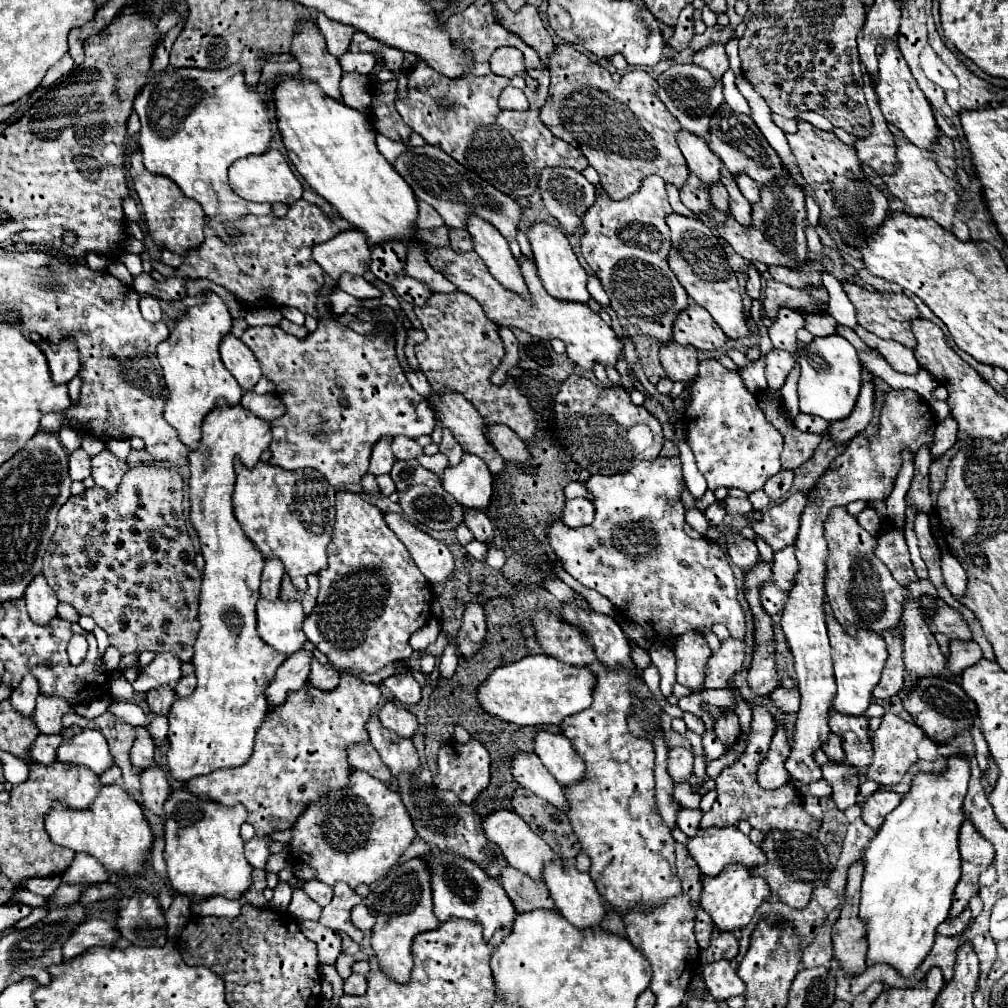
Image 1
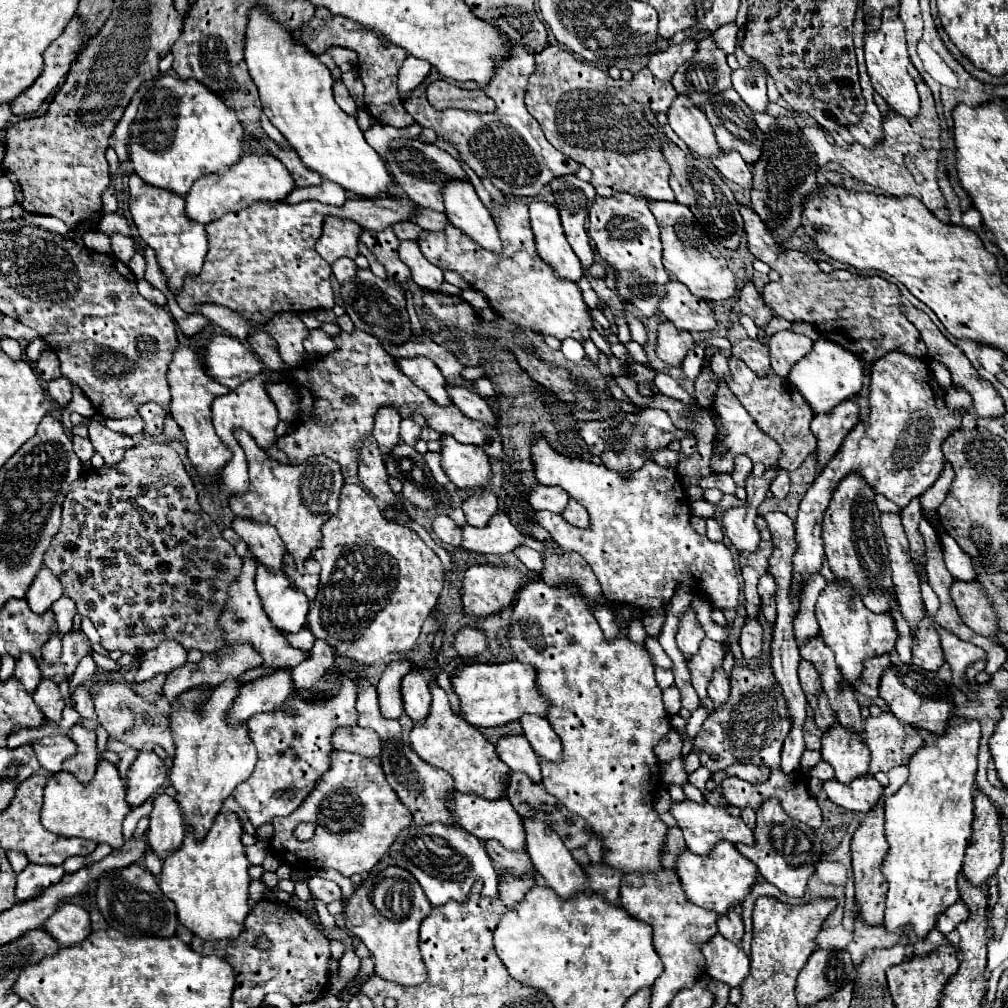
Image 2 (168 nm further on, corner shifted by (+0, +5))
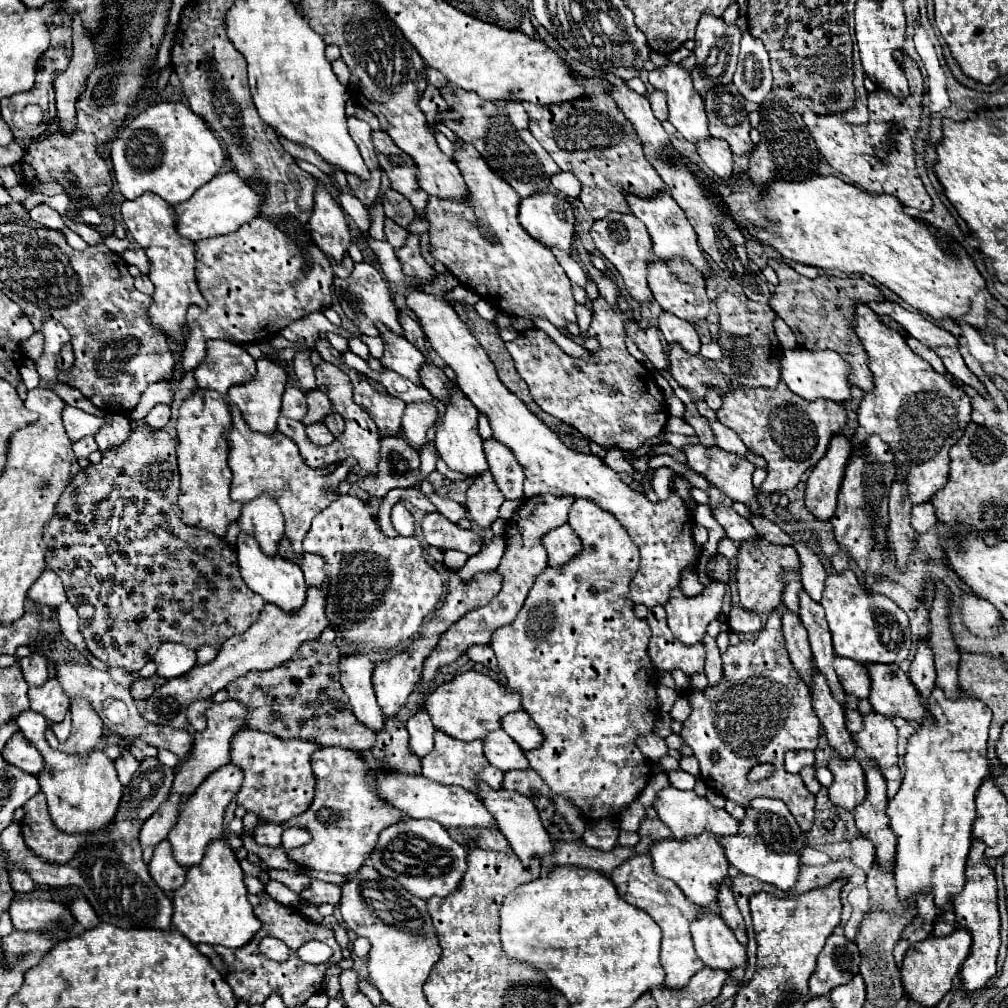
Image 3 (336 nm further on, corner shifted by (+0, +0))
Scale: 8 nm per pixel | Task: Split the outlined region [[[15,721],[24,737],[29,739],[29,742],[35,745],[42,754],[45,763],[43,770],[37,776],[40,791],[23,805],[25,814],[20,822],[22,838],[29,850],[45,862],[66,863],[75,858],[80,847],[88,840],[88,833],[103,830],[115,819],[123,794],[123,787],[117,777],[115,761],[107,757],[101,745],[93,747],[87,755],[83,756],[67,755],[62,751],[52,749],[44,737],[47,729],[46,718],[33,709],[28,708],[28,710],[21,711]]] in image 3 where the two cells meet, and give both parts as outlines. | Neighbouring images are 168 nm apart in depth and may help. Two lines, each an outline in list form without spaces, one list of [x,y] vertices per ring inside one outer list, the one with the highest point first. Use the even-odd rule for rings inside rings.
[[[33,709],[20,712],[15,720],[21,733],[42,754],[45,766],[37,779],[47,800],[47,807],[57,829],[64,834],[88,834],[103,830],[115,819],[123,787],[117,777],[115,761],[107,757],[101,745],[93,747],[87,755],[75,756],[52,749],[44,737],[47,721]]]
[[[39,791],[25,805],[21,835],[29,850],[45,862],[66,863],[75,858],[88,834],[64,834],[52,821],[44,793]]]

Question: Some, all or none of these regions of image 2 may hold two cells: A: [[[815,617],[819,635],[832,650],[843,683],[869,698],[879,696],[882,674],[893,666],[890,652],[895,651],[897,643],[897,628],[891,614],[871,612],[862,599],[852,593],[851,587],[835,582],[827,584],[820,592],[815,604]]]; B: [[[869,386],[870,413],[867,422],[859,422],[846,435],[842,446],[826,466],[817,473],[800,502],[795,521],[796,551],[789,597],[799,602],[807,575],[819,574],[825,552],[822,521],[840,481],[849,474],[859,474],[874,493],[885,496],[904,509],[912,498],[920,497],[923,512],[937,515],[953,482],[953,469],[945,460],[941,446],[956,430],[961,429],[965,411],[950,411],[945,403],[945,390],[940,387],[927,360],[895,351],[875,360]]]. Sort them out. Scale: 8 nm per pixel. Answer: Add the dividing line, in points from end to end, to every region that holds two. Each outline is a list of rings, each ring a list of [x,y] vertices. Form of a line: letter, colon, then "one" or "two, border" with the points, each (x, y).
A: two, border (889, 653), (870, 657), (863, 664), (863, 672), (854, 687)
B: two, border (944, 458), (937, 478), (920, 497)

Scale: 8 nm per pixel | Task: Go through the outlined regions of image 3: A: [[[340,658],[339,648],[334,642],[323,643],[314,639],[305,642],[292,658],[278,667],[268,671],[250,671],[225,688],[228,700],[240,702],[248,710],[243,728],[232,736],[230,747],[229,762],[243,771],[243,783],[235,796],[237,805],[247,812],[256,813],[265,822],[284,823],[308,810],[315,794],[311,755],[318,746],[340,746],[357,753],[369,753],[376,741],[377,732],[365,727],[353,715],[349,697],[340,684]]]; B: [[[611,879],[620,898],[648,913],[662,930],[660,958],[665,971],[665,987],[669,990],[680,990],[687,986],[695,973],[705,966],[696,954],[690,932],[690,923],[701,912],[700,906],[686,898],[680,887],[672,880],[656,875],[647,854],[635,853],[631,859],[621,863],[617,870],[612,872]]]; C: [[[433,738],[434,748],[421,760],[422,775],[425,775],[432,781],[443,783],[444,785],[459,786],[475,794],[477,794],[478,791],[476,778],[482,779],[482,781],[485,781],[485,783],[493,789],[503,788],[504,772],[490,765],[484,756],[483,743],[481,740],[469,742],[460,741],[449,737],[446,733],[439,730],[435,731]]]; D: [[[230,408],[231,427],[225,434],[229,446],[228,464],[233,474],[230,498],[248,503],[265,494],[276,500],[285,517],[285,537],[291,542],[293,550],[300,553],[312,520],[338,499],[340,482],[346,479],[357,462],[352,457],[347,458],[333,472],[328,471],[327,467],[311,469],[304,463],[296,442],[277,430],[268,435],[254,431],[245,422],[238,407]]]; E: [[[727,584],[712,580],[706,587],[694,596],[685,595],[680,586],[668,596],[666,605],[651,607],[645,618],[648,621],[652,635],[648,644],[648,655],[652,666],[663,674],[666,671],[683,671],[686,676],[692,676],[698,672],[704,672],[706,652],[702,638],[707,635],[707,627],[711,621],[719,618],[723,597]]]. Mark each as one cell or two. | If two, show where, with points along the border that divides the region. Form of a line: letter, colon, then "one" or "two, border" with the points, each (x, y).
A: two, border (243, 728), (251, 727), (256, 730), (270, 732), (284, 739), (310, 739), (319, 745)
B: one
C: one
D: one
E: two, border (663, 605), (668, 629), (685, 645), (700, 642)

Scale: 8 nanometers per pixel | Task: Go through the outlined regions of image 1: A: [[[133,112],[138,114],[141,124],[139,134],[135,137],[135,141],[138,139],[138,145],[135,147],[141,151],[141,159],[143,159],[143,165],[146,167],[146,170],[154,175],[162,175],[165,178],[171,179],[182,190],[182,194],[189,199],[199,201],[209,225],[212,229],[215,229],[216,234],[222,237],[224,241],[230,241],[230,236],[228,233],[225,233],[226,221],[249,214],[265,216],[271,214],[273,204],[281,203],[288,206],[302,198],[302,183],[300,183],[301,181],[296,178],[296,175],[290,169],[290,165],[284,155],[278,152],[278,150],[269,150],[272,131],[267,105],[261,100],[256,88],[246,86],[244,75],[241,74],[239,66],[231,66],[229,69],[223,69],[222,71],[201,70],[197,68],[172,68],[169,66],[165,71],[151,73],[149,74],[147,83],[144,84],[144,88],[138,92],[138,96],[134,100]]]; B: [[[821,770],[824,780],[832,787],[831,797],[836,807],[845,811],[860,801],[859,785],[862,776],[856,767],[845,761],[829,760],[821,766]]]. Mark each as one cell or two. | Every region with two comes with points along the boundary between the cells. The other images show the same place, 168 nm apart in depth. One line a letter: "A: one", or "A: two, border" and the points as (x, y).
A: two, border (269, 150), (239, 158), (228, 169), (227, 176), (228, 185), (241, 198), (272, 204)
B: one

